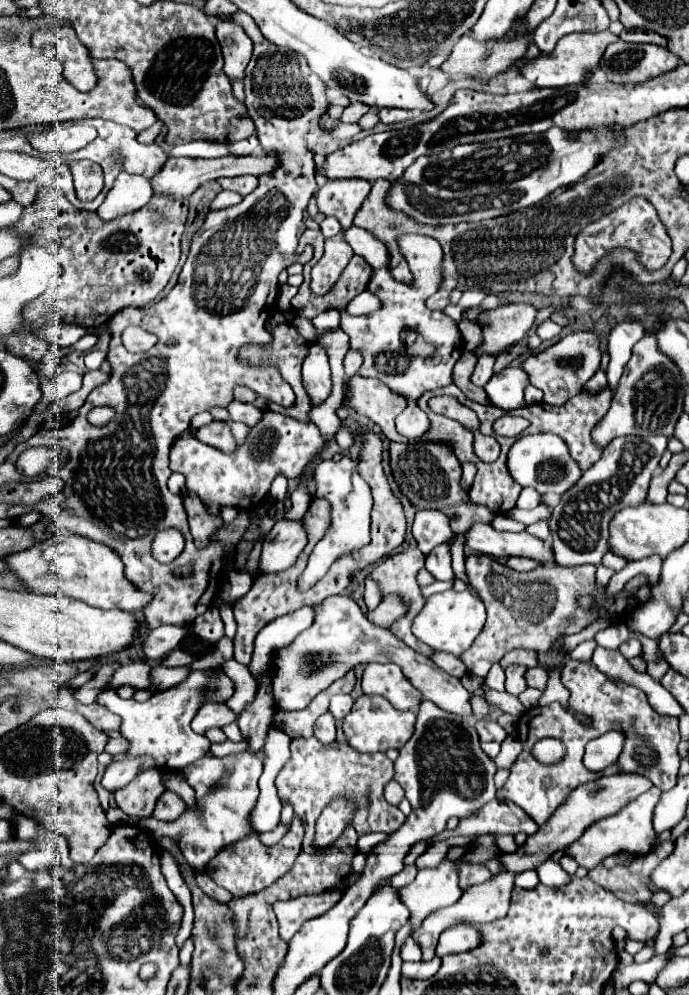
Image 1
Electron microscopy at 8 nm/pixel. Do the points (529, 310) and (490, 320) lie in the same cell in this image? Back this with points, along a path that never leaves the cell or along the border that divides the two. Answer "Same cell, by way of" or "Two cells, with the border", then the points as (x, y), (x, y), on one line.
Same cell, by way of (511, 325)

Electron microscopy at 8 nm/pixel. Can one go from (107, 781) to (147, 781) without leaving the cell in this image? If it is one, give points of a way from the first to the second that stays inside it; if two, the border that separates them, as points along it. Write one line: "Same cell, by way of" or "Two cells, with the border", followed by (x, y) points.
Two cells, with the border (114, 794), (115, 791), (118, 791), (119, 789), (125, 787), (125, 785), (128, 785), (139, 773), (152, 769), (154, 766), (156, 766)

